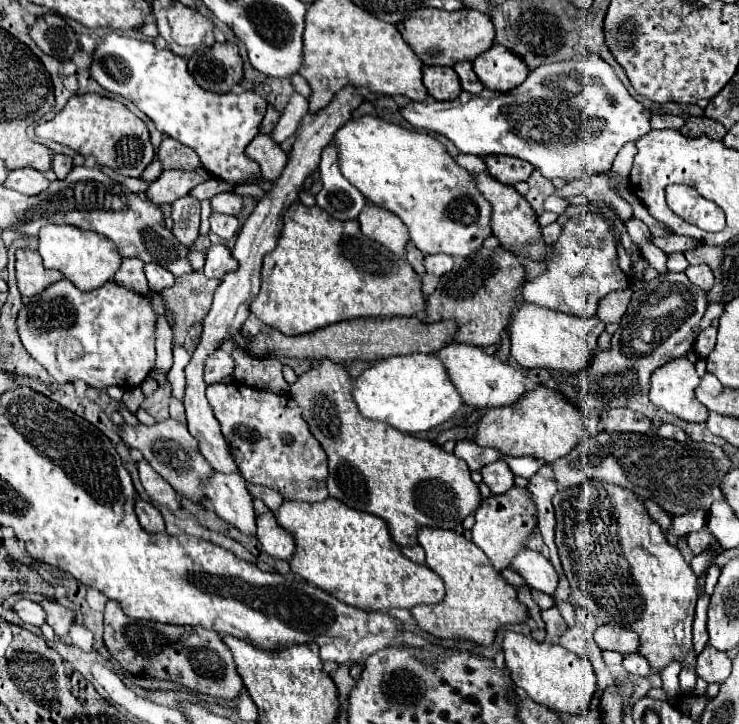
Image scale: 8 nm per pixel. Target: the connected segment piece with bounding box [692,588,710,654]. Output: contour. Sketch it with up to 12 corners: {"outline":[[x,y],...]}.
{"outline":[[700,588],[692,628],[694,652],[708,646],[708,594]]}

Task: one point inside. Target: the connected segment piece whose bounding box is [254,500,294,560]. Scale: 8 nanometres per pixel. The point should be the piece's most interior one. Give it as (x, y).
(275, 542)

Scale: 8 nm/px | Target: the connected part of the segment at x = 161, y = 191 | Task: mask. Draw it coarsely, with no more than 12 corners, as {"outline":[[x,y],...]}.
{"outline":[[164,170],[148,188],[152,204],[172,204],[212,176]]}

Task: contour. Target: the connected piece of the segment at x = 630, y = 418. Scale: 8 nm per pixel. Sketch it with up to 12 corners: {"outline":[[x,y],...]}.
{"outline":[[630,408],[602,412],[610,432],[646,434],[652,420]]}

